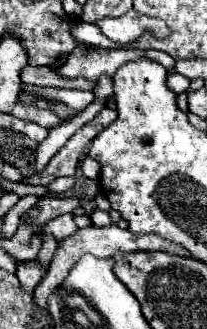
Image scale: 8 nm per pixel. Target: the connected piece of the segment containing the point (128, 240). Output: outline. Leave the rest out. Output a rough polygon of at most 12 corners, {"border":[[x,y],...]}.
{"border":[[88,226],[62,240],[32,302],[48,310],[48,296],[82,254],[164,250],[190,256],[160,236],[134,236],[120,226]]}

